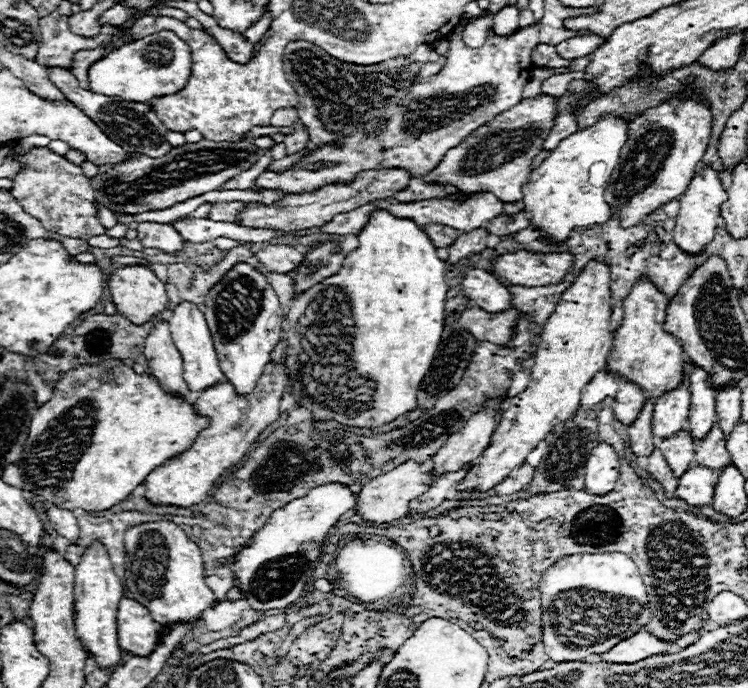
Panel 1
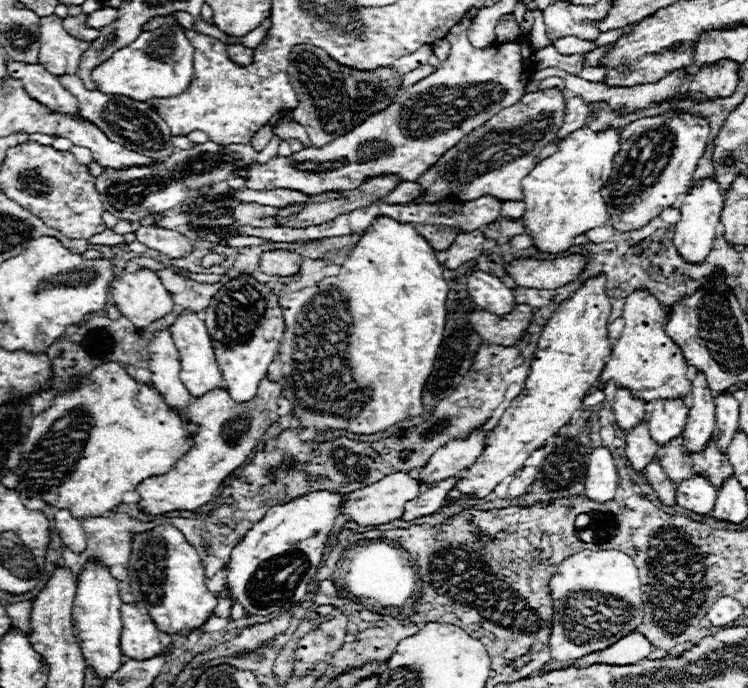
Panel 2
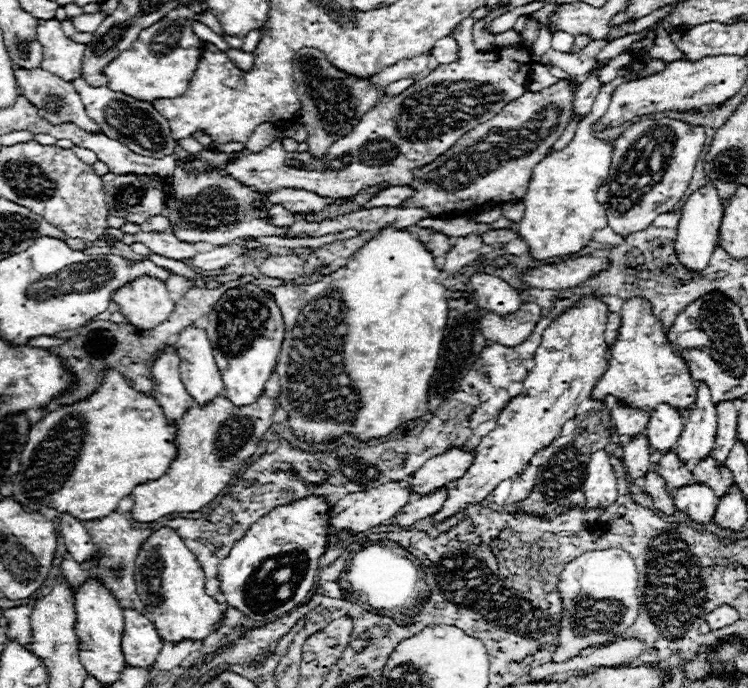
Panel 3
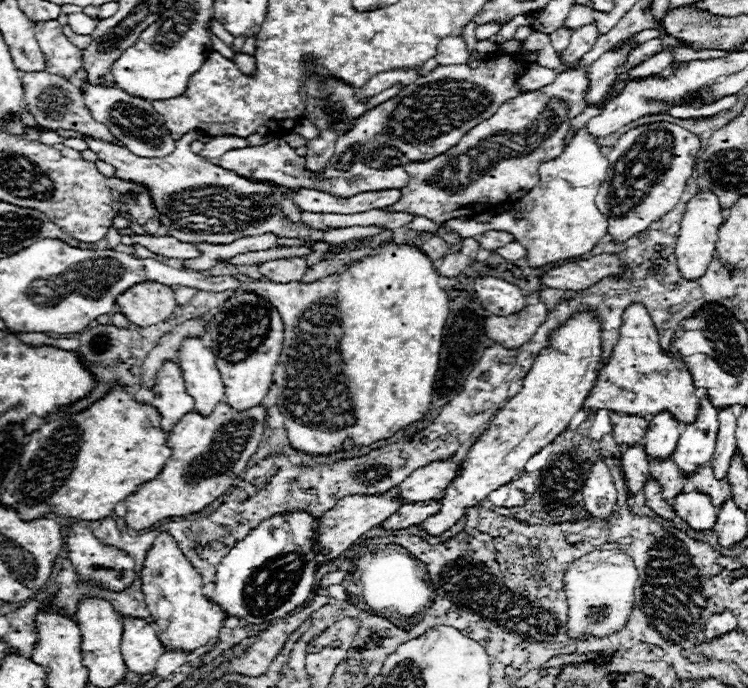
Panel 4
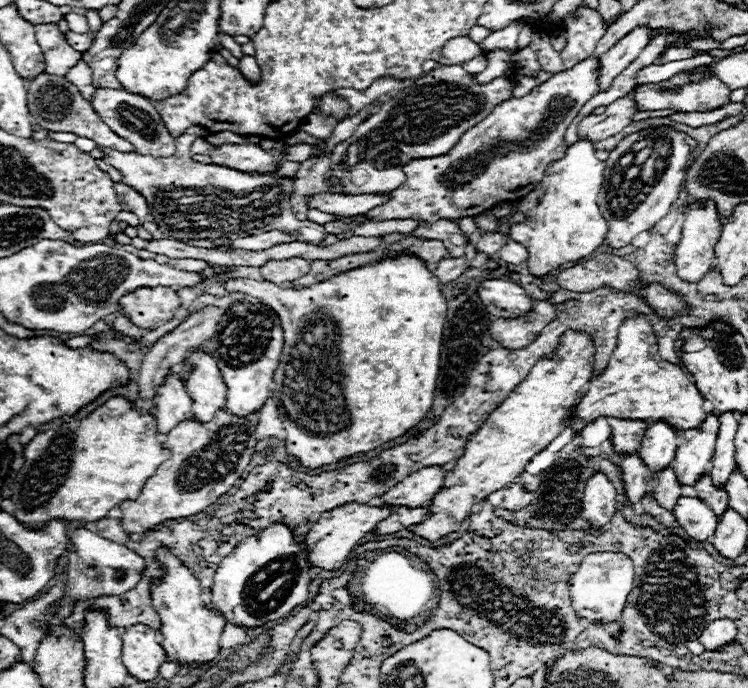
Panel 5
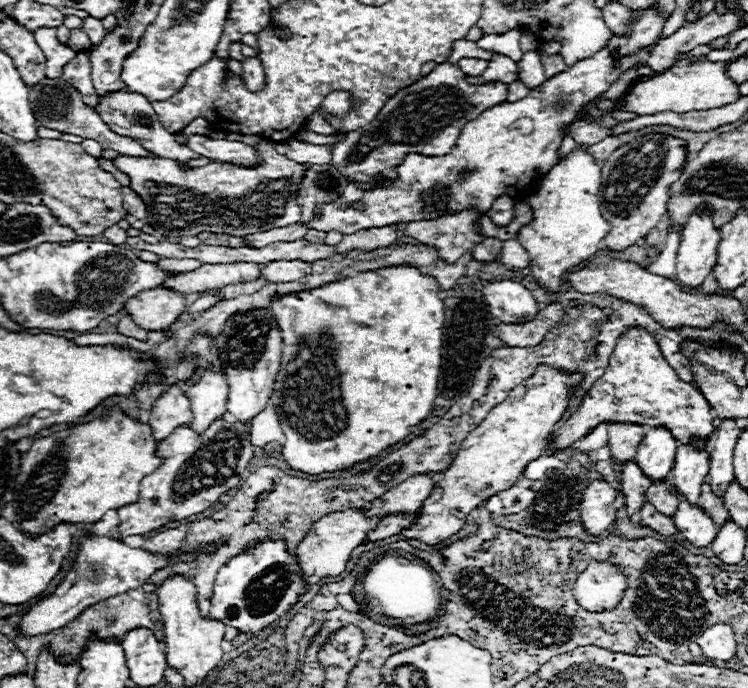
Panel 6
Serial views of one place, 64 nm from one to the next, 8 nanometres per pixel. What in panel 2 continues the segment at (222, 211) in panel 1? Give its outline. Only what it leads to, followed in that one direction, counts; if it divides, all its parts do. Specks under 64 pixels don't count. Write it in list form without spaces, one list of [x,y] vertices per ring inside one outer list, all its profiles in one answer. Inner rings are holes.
[[[238,204],[232,214],[234,214],[234,218],[240,226],[242,224],[254,224],[254,226],[266,224],[266,228],[272,228],[272,226],[276,226],[278,208],[274,208],[274,206],[256,206],[256,204]]]

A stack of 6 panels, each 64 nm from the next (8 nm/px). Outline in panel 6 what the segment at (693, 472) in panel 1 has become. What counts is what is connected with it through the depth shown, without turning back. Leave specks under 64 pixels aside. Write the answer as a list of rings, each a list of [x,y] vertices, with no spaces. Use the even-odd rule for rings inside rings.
[[[686,500],[678,504],[678,512],[674,514],[674,524],[678,532],[696,548],[708,548],[714,542],[718,528],[712,518],[702,510],[690,506]]]

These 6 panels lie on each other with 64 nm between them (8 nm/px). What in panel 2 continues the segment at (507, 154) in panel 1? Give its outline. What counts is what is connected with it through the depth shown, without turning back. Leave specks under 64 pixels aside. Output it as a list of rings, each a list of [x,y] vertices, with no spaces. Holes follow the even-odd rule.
[[[560,88],[524,94],[518,104],[504,108],[492,120],[464,136],[450,152],[440,156],[440,160],[416,180],[416,184],[422,184],[424,196],[412,200],[412,204],[464,204],[466,200],[478,200],[478,196],[494,196],[502,202],[522,200],[522,180],[536,166],[540,150],[556,138],[564,116],[566,100]]]

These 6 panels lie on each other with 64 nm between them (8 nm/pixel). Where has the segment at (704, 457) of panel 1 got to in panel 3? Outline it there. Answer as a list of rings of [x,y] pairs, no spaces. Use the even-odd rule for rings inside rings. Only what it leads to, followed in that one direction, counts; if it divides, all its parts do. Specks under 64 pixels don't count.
[[[708,456],[706,460],[694,464],[692,466],[692,476],[694,476],[694,482],[706,484],[708,488],[712,488],[716,498],[722,498],[728,492],[730,484],[732,484],[730,470],[726,466],[718,468],[712,456]]]

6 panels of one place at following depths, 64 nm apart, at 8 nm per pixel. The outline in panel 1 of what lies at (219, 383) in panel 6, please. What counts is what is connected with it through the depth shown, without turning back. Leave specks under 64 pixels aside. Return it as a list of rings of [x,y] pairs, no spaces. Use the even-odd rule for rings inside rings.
[[[178,304],[172,318],[168,320],[168,324],[170,324],[172,340],[184,360],[184,374],[182,376],[184,376],[188,388],[192,392],[200,392],[200,390],[206,390],[218,382],[224,382],[226,378],[224,378],[224,372],[220,370],[208,324],[204,320],[204,314],[198,310],[198,306],[196,304]]]

